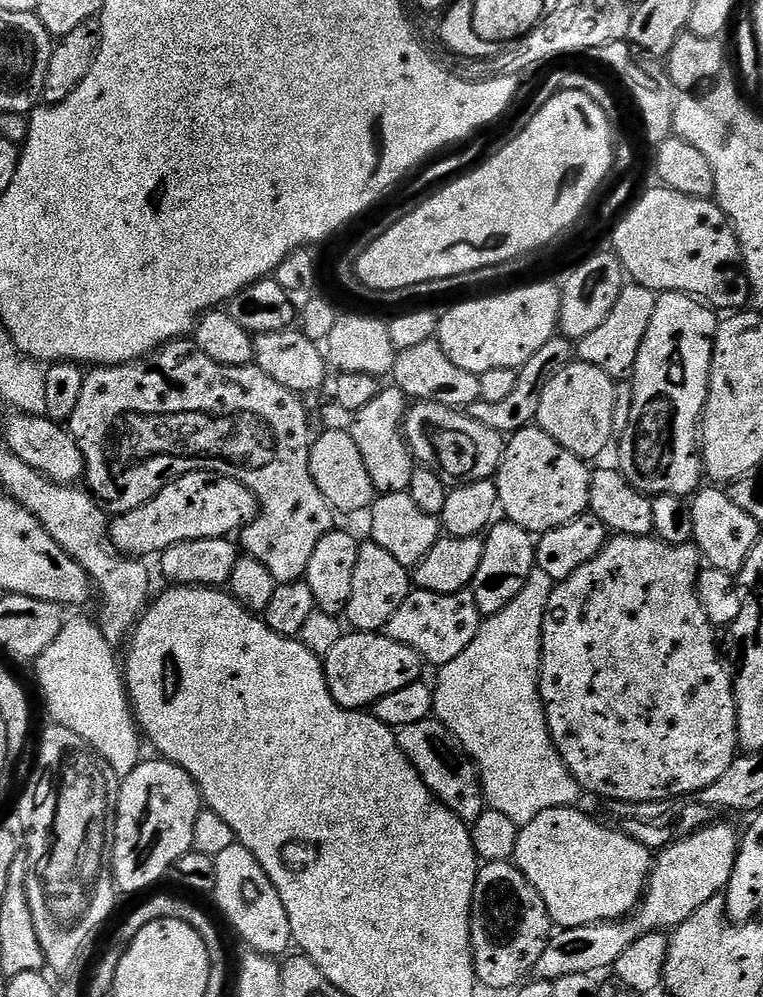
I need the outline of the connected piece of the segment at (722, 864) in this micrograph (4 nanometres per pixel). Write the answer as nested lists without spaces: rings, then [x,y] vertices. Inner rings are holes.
[[[713,822],[692,832],[685,840],[673,840],[666,848],[659,849],[652,873],[648,875],[648,886],[640,903],[619,922],[587,924],[577,928],[557,931],[548,940],[542,958],[538,958],[534,969],[535,979],[556,981],[570,974],[597,974],[603,968],[611,969],[628,946],[648,932],[675,930],[698,906],[710,902],[710,898],[721,895],[730,882],[734,870],[736,853],[740,850],[740,836],[728,824]]]

